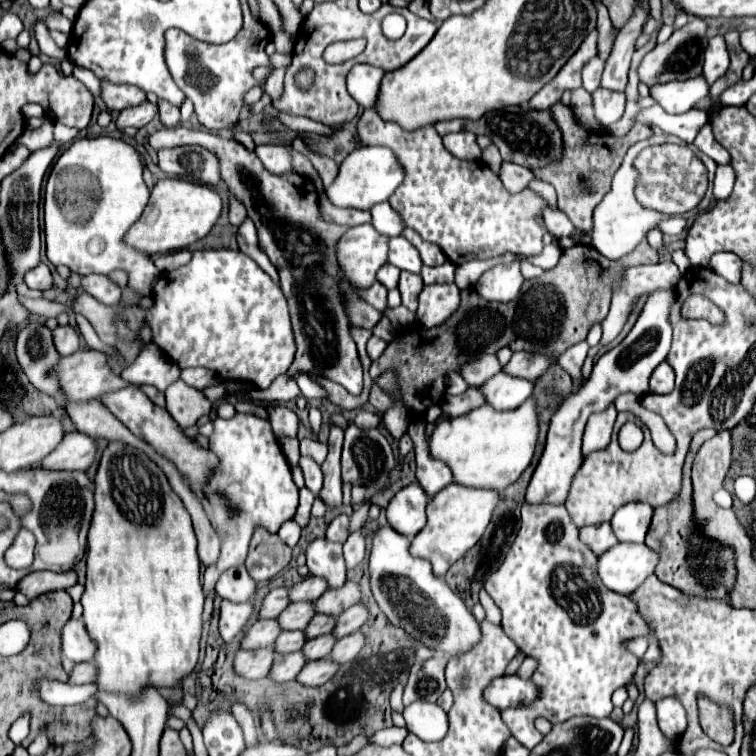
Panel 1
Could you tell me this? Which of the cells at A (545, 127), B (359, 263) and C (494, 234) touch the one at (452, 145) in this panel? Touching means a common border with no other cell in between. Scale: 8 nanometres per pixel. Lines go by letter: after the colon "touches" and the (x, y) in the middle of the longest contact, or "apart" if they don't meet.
A: touches (470, 131)
B: apart
C: touches (456, 156)

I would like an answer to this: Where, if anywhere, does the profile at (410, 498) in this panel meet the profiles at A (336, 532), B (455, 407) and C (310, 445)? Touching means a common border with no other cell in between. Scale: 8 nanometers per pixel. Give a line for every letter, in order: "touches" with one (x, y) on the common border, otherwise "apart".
A: apart
B: apart
C: apart

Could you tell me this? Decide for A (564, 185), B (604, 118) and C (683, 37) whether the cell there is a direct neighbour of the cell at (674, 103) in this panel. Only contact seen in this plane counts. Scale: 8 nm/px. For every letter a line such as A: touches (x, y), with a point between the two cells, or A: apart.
A: apart
B: apart
C: touches (675, 79)

